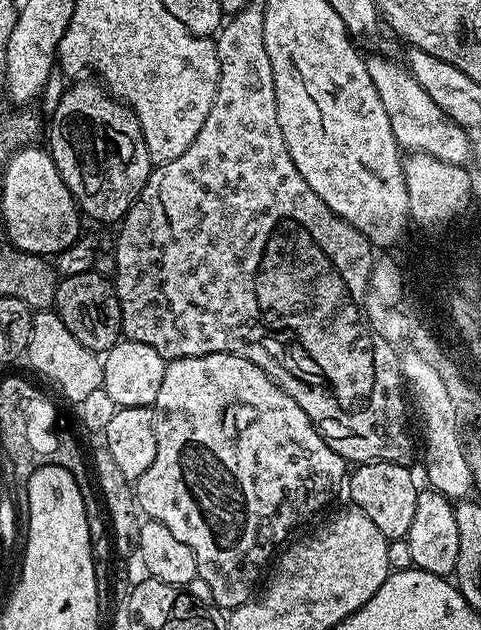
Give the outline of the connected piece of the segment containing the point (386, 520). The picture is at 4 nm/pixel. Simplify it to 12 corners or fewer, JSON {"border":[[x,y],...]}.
{"border":[[393,461],[357,465],[352,504],[390,541],[408,538],[419,485]]}

